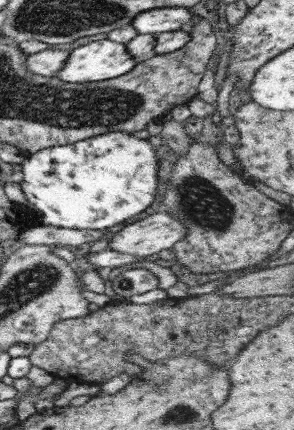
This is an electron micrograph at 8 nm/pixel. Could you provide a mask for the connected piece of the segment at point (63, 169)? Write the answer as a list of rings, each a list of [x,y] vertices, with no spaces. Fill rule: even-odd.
[[[107,132],[106,134],[95,136],[86,140],[79,140],[74,144],[56,145],[52,148],[43,148],[37,150],[37,152],[26,155],[22,162],[23,181],[19,186],[27,200],[27,207],[39,214],[41,218],[41,225],[52,226],[59,229],[75,229],[77,231],[106,231],[107,229],[115,226],[115,224],[121,224],[137,214],[141,214],[155,198],[155,192],[157,192],[157,152],[155,147],[151,146],[147,140],[139,140],[135,136],[130,136],[129,133],[123,132]]]

